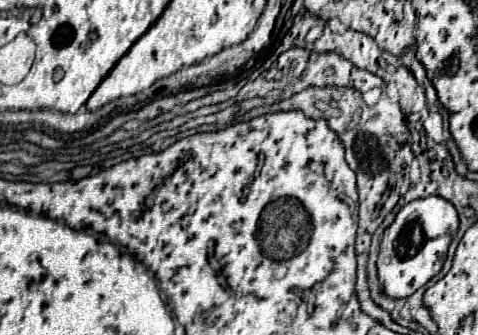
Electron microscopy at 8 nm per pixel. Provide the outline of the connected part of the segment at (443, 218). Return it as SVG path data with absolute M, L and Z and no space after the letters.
M429 195L425 199L415 199L407 203L381 237L377 271L383 293L393 299L409 297L431 277L435 277L445 263L447 247L457 227L459 217L455 207L439 195Z

